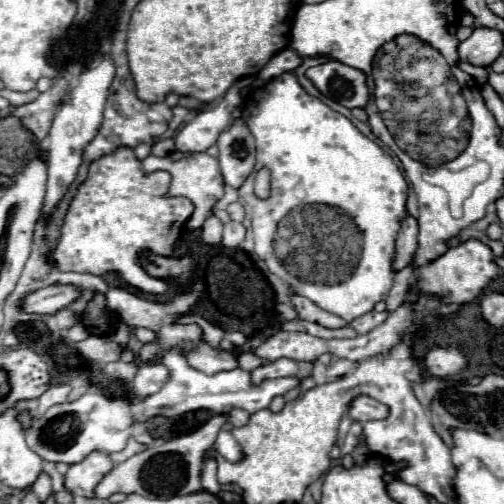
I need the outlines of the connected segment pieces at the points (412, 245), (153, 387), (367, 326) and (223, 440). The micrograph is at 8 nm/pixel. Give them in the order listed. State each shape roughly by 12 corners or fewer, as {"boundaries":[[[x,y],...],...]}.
{"boundaries":[[[402,220],[396,238],[394,270],[404,268],[418,248],[418,222]],[[162,362],[140,366],[132,382],[138,396],[156,394],[170,380]],[[368,312],[348,324],[366,334],[388,318],[388,312]],[[228,430],[218,434],[214,448],[226,460],[242,458],[240,444]]]}

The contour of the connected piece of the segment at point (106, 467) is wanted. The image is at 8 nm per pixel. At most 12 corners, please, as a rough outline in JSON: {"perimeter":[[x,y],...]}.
{"perimeter":[[90,452],[72,464],[64,488],[92,498],[96,484],[114,468],[106,452]]}

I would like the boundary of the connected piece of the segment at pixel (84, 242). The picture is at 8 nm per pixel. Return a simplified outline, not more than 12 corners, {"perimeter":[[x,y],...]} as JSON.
{"perimeter":[[132,148],[92,162],[58,268],[164,294],[140,266],[170,256],[192,214]]}

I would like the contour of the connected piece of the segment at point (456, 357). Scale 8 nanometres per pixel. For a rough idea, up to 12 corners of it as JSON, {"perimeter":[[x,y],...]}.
{"perimeter":[[436,346],[424,356],[432,376],[466,370],[466,356],[454,346]]}

